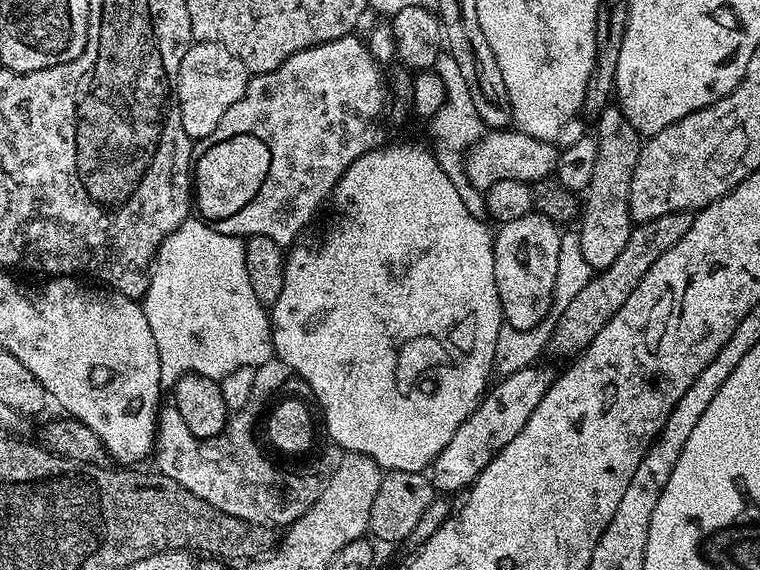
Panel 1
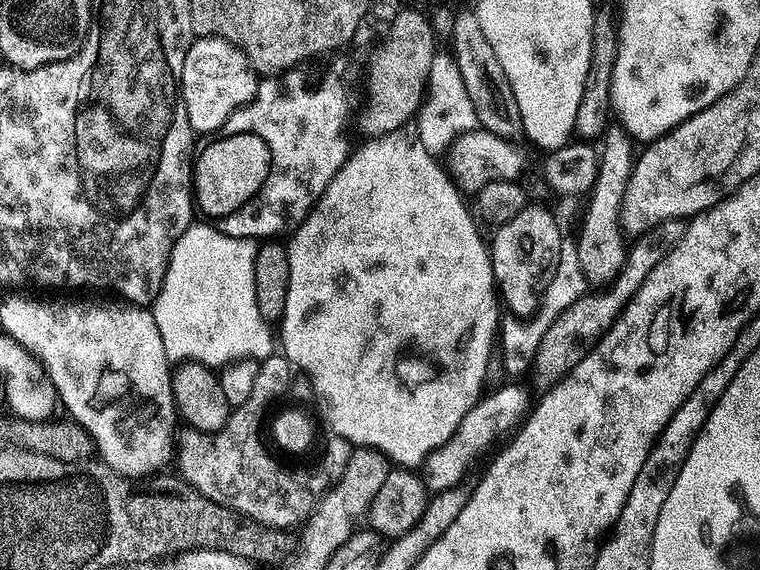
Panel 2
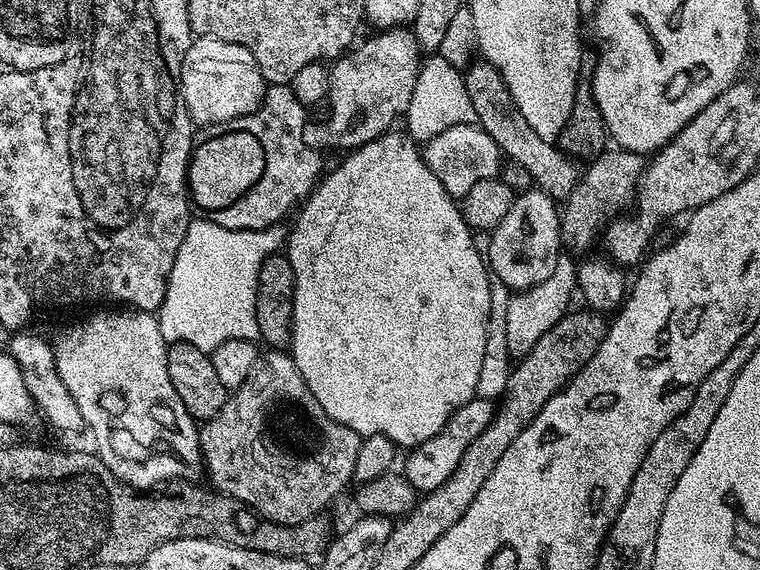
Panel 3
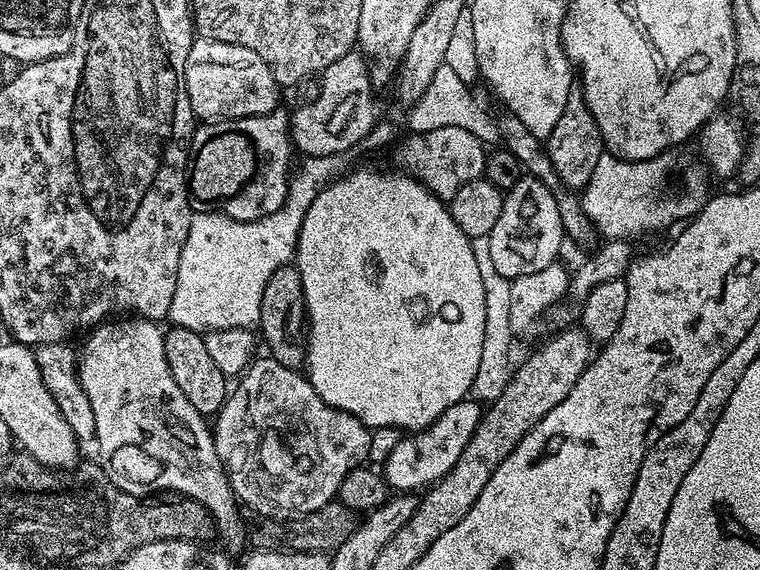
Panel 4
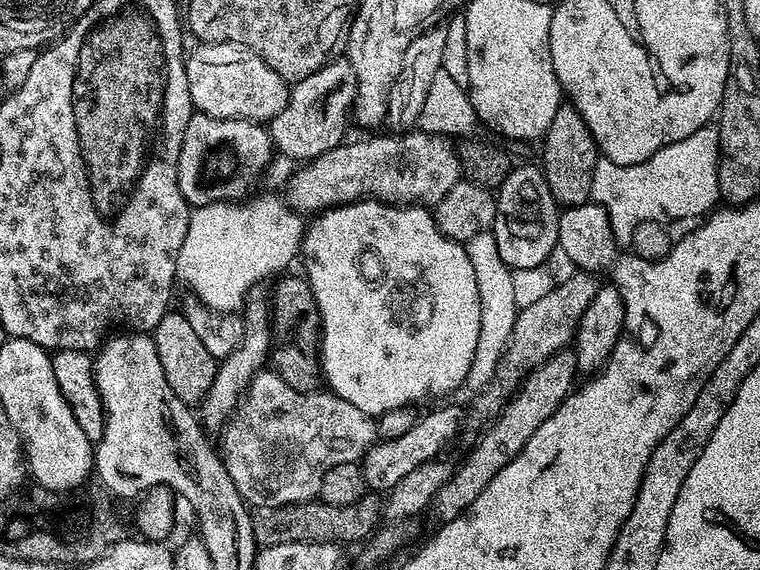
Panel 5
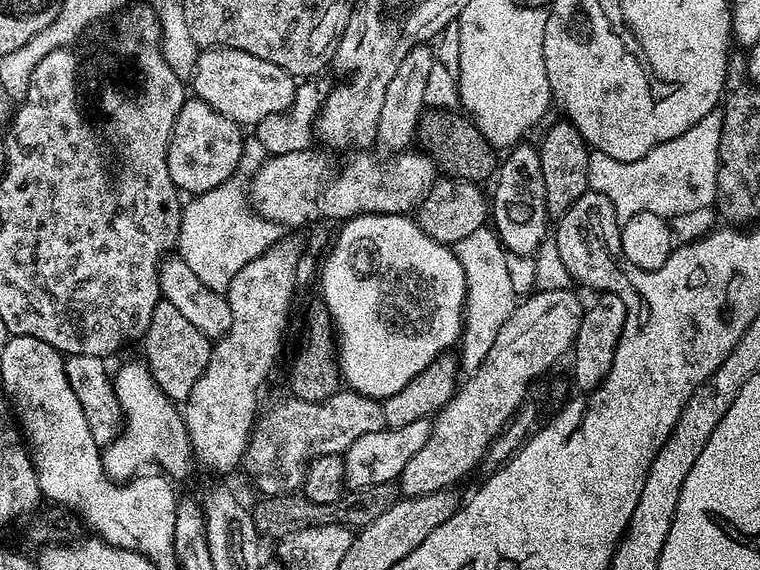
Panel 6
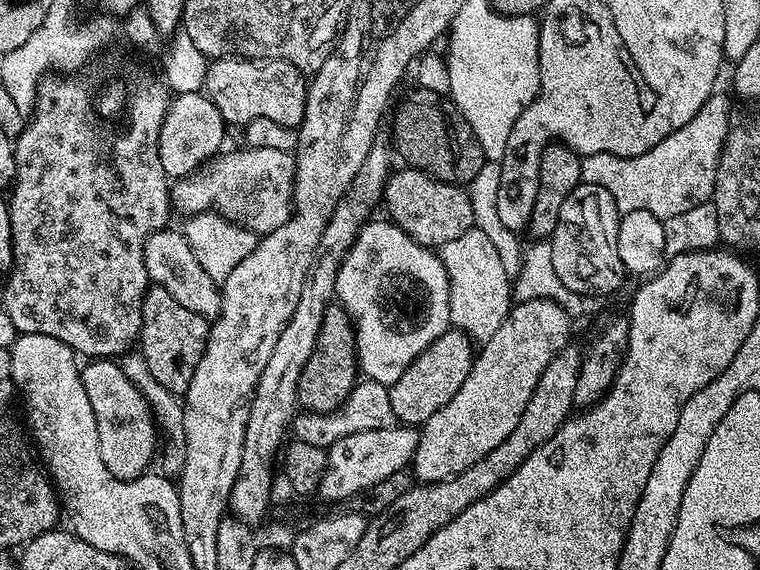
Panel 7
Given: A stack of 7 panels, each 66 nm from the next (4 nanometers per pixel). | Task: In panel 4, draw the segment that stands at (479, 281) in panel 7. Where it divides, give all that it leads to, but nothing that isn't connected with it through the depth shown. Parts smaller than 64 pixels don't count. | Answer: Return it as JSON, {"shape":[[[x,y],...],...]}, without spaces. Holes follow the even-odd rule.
{"shape":[[[478,235],[471,239],[474,258],[477,259],[478,271],[483,278],[483,290],[486,293],[486,334],[483,335],[482,360],[478,362],[478,370],[471,382],[469,397],[480,404],[495,401],[508,385],[512,373],[510,352],[514,337],[510,330],[510,286],[511,281],[499,274],[491,261],[490,238]]]}

